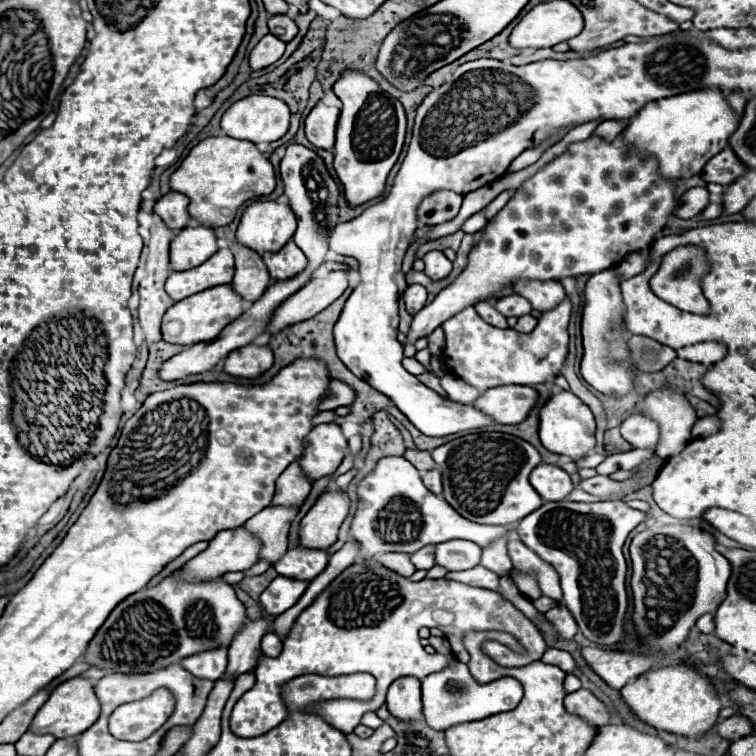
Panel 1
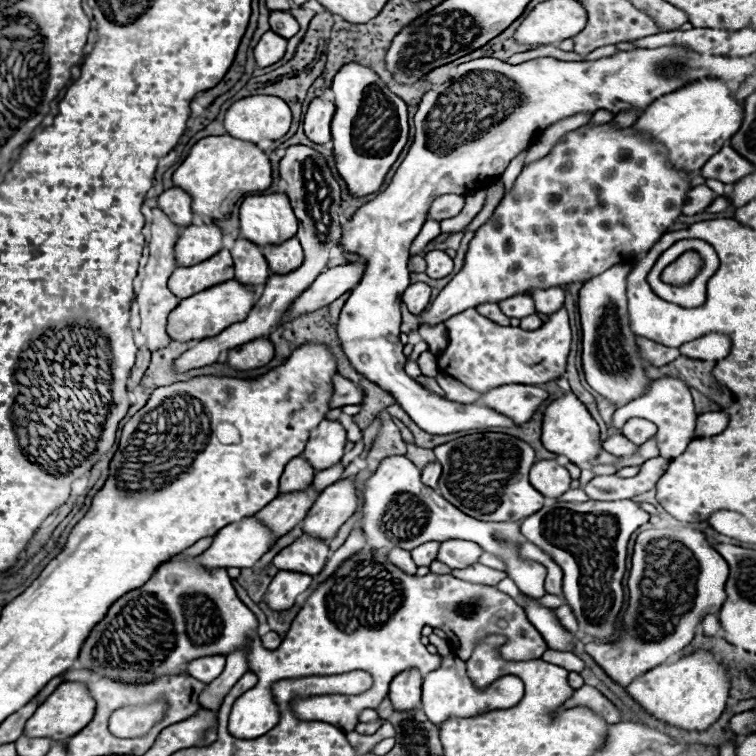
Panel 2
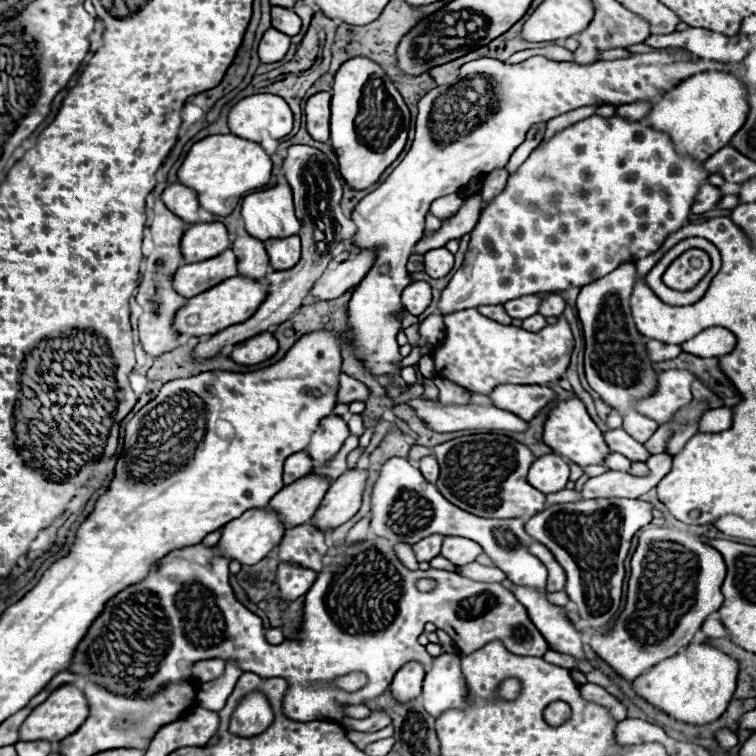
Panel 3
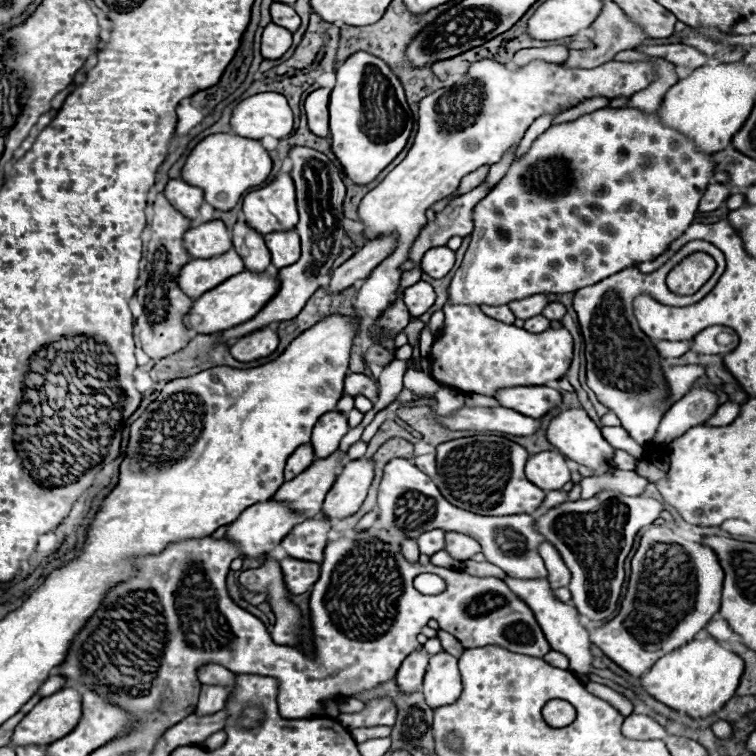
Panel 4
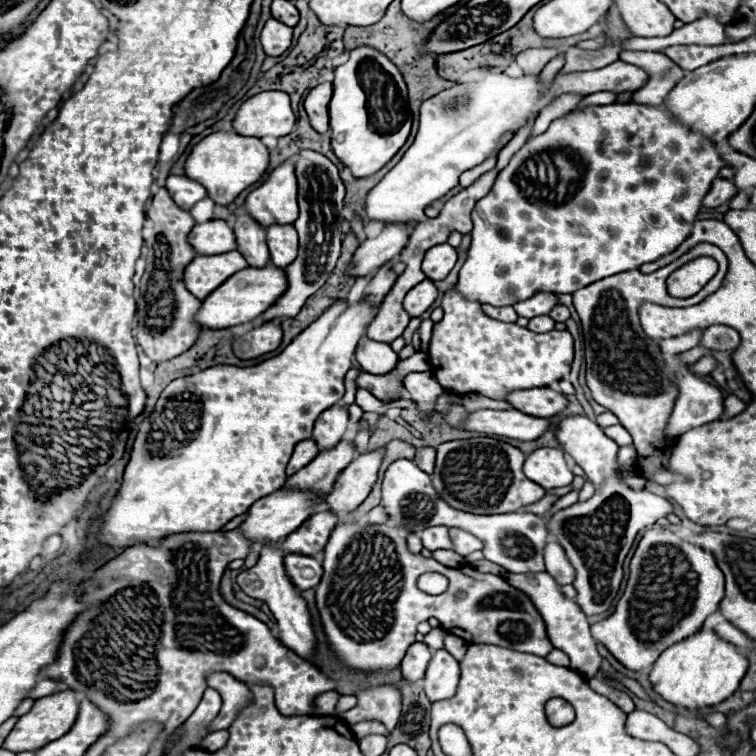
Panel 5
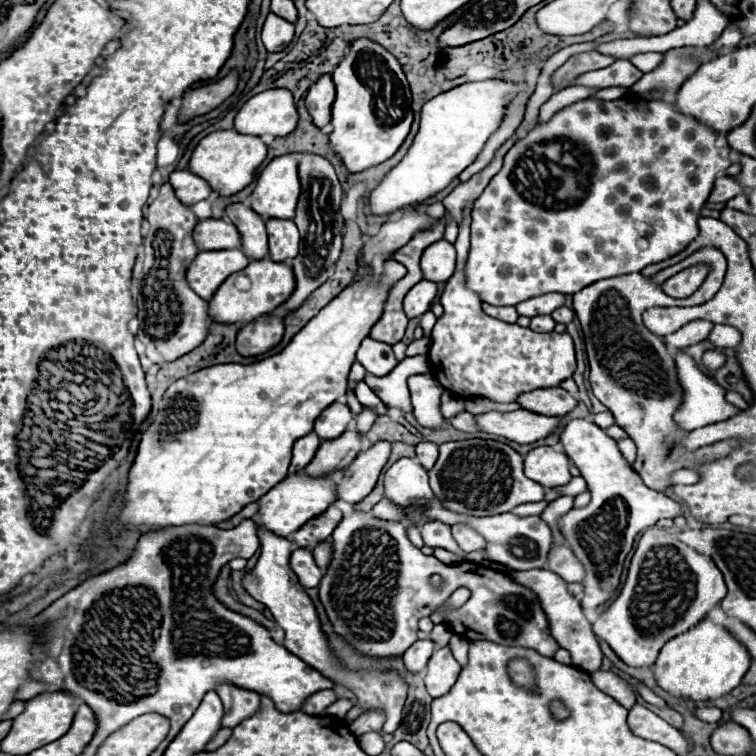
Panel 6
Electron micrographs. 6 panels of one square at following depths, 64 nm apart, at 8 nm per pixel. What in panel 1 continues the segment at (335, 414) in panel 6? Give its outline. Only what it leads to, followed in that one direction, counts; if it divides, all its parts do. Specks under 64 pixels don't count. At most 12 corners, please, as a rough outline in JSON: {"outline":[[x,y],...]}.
{"outline":[[338,424],[314,426],[300,464],[310,482],[332,474],[348,442]]}

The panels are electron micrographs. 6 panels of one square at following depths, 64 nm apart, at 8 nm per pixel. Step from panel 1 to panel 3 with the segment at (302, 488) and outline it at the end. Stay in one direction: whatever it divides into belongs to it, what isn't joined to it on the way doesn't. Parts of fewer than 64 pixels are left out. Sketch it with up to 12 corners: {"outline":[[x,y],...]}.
{"outline":[[306,450],[284,464],[284,484],[310,474],[314,462]]}

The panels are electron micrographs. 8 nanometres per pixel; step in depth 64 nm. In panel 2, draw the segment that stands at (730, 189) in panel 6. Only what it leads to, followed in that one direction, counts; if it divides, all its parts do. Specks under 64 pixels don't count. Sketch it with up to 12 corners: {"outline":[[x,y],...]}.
{"outline":[[694,186],[684,214],[704,212],[714,202],[708,186]]}

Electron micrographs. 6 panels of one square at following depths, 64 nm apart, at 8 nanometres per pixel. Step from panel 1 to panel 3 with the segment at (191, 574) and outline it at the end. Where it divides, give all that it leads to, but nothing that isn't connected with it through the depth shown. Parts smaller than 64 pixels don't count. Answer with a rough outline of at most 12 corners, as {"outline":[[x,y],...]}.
{"outline":[[246,510],[222,528],[220,554],[260,562],[284,536],[278,512]]}

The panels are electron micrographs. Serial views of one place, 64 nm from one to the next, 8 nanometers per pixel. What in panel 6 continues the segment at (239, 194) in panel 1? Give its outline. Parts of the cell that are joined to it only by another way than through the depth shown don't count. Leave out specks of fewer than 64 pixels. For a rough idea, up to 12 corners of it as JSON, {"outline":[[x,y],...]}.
{"outline":[[236,130],[208,134],[188,168],[230,196],[254,180],[266,144]]}

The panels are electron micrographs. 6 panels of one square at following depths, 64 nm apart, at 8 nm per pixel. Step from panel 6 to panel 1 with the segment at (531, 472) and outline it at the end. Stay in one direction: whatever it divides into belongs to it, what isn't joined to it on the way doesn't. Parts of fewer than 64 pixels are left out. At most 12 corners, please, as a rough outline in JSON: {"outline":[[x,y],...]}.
{"outline":[[538,464],[530,482],[546,502],[574,490],[570,476],[554,464]]}

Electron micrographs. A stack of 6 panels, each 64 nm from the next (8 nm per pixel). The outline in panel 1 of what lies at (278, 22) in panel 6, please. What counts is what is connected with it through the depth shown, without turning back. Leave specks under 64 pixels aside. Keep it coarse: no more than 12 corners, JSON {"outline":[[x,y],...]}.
{"outline":[[266,34],[250,52],[250,68],[262,68],[282,58],[286,42]]}

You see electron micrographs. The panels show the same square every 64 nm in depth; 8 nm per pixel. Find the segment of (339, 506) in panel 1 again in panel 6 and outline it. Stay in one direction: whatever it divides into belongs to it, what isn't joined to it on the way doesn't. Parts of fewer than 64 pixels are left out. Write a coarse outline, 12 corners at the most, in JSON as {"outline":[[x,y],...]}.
{"outline":[[392,444],[360,452],[338,484],[338,498],[364,500],[390,458]]}

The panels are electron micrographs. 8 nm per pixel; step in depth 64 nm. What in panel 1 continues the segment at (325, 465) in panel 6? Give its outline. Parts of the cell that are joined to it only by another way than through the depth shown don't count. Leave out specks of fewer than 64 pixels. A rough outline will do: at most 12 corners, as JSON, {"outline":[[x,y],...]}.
{"outline":[[268,506],[246,522],[274,564],[300,508]]}

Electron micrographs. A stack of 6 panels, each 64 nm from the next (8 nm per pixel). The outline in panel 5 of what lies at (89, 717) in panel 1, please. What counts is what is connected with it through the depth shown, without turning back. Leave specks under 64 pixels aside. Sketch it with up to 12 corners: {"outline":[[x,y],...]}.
{"outline":[[74,690],[38,698],[4,742],[14,754],[62,738],[78,716]]}

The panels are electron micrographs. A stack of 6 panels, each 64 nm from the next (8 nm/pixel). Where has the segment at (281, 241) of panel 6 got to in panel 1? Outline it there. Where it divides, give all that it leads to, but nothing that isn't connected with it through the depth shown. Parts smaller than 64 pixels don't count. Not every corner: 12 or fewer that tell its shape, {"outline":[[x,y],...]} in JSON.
{"outline":[[290,240],[278,252],[262,254],[270,278],[300,274],[308,258]]}

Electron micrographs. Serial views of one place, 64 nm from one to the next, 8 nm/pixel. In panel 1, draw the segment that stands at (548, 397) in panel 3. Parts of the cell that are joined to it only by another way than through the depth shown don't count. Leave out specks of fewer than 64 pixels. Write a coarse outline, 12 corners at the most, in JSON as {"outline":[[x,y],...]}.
{"outline":[[496,386],[474,406],[496,422],[526,420],[538,392],[530,386]]}

